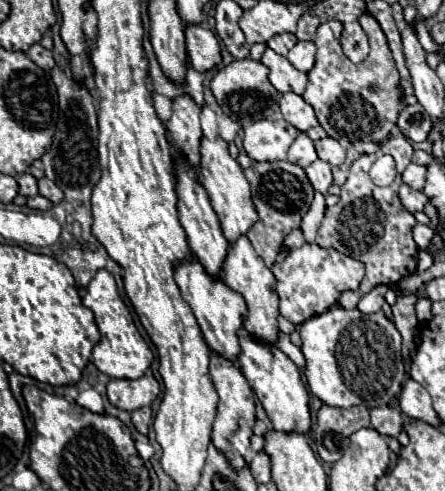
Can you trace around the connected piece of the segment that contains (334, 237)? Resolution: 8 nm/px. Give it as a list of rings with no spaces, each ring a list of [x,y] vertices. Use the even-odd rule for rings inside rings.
[[[405,137],[399,139],[387,139],[381,143],[381,151],[373,155],[361,155],[357,161],[353,161],[349,169],[347,181],[341,185],[341,201],[333,207],[327,207],[325,219],[317,231],[315,243],[327,247],[337,247],[339,251],[345,251],[347,255],[353,255],[361,263],[365,263],[365,279],[361,281],[361,293],[369,293],[375,285],[393,285],[417,271],[417,245],[413,241],[411,229],[417,223],[415,217],[403,207],[399,199],[399,185],[401,185],[401,173],[413,159],[413,147]],[[377,155],[391,155],[397,163],[397,177],[389,187],[377,187],[369,179],[369,165],[375,161]],[[375,219],[381,219],[381,223],[375,225]]]

